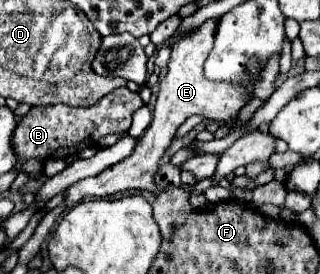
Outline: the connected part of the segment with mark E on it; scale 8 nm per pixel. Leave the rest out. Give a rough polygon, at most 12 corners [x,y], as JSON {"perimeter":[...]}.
{"perimeter":[[219,17],[171,47],[153,121],[125,161],[71,185],[67,205],[153,175],[189,115],[229,123],[251,101],[209,81],[203,63]]}

